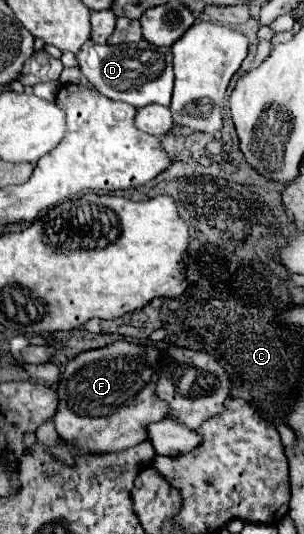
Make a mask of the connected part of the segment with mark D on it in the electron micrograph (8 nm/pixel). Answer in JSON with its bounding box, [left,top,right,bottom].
[77,40,173,108]

